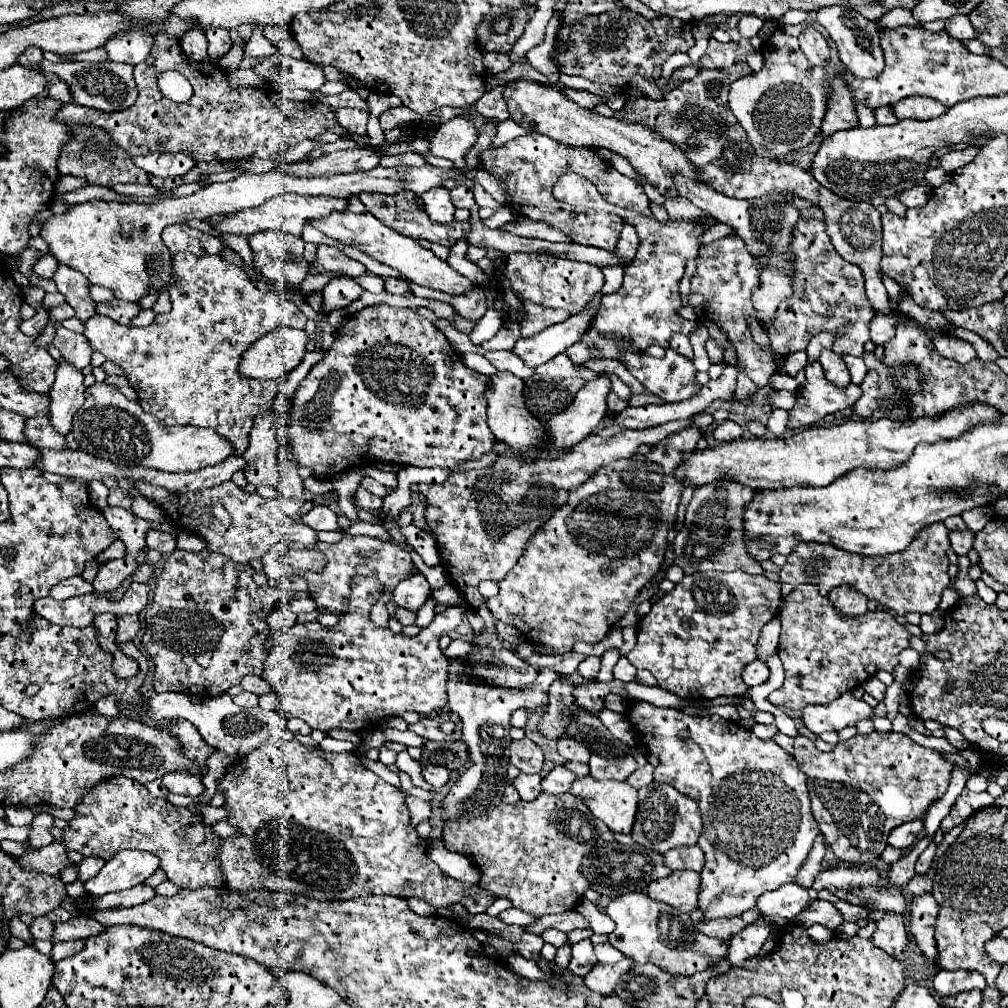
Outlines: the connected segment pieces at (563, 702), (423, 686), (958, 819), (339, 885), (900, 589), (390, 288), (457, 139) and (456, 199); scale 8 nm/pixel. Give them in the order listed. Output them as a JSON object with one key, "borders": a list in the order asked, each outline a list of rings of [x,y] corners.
{"borders":[[[[557,679],[554,681],[548,692],[549,703],[546,713],[542,715],[542,721],[538,725],[540,733],[544,733],[546,737],[558,739],[560,735],[566,733],[566,725],[570,721],[572,715],[572,701],[574,684],[571,684],[566,679]]],[[[354,577],[350,607],[344,613],[342,621],[334,627],[324,627],[320,623],[296,623],[286,633],[276,633],[272,647],[264,661],[262,677],[272,685],[280,699],[284,719],[304,719],[312,729],[324,733],[332,729],[346,729],[352,733],[364,733],[360,729],[372,727],[386,717],[402,715],[404,711],[416,711],[420,715],[430,715],[436,709],[446,707],[446,675],[450,661],[440,651],[438,639],[454,631],[462,623],[464,607],[454,605],[438,613],[436,619],[422,629],[416,637],[406,637],[402,633],[392,633],[388,627],[376,627],[368,613],[370,607],[378,601],[382,585],[374,577]]],[[[964,789],[962,793],[960,793],[960,797],[956,799],[956,803],[952,805],[952,809],[950,809],[950,813],[944,817],[944,821],[942,821],[942,831],[946,833],[946,831],[950,831],[952,827],[956,827],[956,825],[962,825],[970,815],[974,815],[978,809],[982,809],[982,807],[990,807],[990,805],[994,805],[994,797],[986,791],[986,793],[972,793],[972,791],[968,791],[968,789]]],[[[268,739],[216,779],[216,791],[226,799],[222,805],[228,811],[226,821],[238,829],[238,835],[220,841],[216,853],[230,889],[290,891],[316,901],[348,901],[370,895],[420,897],[436,909],[464,903],[470,913],[484,913],[494,901],[490,893],[480,887],[466,897],[464,887],[426,857],[428,841],[420,839],[410,825],[404,791],[366,769],[354,753],[326,753],[308,749],[296,739]]],[[[938,521],[930,527],[924,527],[904,551],[876,557],[838,551],[838,547],[830,547],[828,543],[800,543],[788,555],[786,565],[780,571],[780,581],[790,585],[818,585],[820,595],[828,595],[834,587],[848,585],[850,589],[864,593],[868,599],[878,601],[882,607],[892,609],[892,613],[898,615],[906,615],[910,611],[934,613],[938,609],[942,589],[950,583],[950,561],[946,555],[946,551],[950,549],[948,533],[950,531],[946,529],[946,525]]],[[[390,277],[390,279],[386,279],[386,291],[394,293],[394,295],[406,295],[410,291],[410,287],[408,287],[408,283],[404,279]]],[[[458,115],[438,127],[430,143],[430,153],[436,157],[444,157],[452,161],[457,168],[463,169],[466,167],[464,155],[476,143],[476,139],[478,131],[474,123]]],[[[462,185],[454,187],[454,189],[450,191],[450,197],[452,197],[452,203],[454,203],[456,207],[462,207],[462,209],[470,209],[470,207],[476,203],[472,189],[470,189],[470,187],[462,187]]]]}

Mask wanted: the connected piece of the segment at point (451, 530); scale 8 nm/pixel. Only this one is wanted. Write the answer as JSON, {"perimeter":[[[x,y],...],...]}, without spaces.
{"perimeter":[[[694,417],[642,431],[624,429],[608,439],[590,435],[578,443],[572,453],[566,453],[558,459],[534,459],[534,463],[522,463],[514,451],[506,451],[498,455],[490,467],[454,471],[440,485],[422,483],[418,489],[430,499],[426,519],[436,535],[440,559],[450,585],[462,593],[464,601],[472,609],[480,609],[482,595],[478,593],[478,583],[484,579],[506,577],[506,573],[524,553],[530,537],[558,507],[568,501],[572,487],[584,483],[600,467],[634,455],[640,445],[654,447],[654,443],[660,443],[668,435],[686,429],[692,425],[692,421]]]}

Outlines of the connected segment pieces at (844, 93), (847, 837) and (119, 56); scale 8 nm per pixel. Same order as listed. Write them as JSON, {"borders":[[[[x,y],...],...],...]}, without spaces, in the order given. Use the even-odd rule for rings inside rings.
{"borders":[[[[836,77],[830,79],[830,85],[832,85],[832,95],[830,95],[830,101],[828,101],[826,119],[822,121],[822,133],[832,135],[838,129],[858,127],[860,123],[858,123],[858,115],[856,115],[854,101],[852,101],[848,87]]],[[[872,731],[836,745],[836,753],[822,753],[808,737],[794,737],[794,759],[806,775],[812,815],[838,861],[870,863],[888,845],[888,835],[898,823],[926,813],[930,801],[940,799],[950,783],[952,763],[938,751],[914,743],[896,731]],[[858,789],[858,791],[840,791]]],[[[126,31],[122,35],[114,35],[114,39],[106,41],[108,59],[138,65],[142,63],[152,49],[150,31]]]]}

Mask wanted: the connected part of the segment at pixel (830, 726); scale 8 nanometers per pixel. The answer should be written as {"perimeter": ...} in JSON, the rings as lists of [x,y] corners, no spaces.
{"perimeter":[[[850,691],[842,693],[830,705],[810,705],[804,709],[802,715],[804,725],[816,735],[824,731],[840,731],[844,727],[852,727],[866,717],[874,717],[872,707],[862,699],[856,699]]]}

